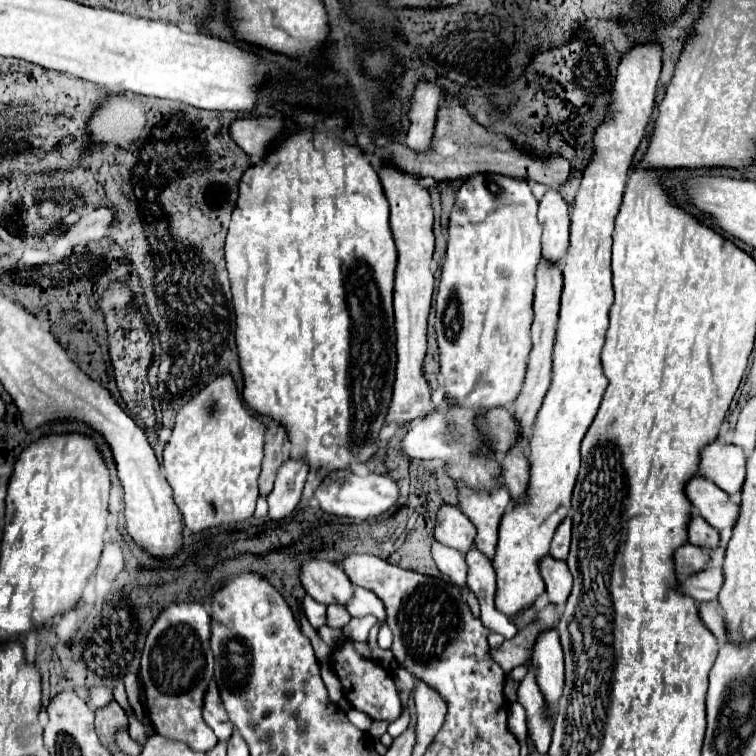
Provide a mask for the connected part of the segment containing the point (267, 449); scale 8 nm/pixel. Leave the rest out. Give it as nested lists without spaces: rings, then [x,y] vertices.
[[[278,426],[276,432],[266,440],[264,444],[264,460],[262,460],[262,472],[258,478],[260,494],[268,494],[274,486],[274,476],[278,466],[282,466],[282,460],[286,460],[290,454],[290,440],[284,426]]]

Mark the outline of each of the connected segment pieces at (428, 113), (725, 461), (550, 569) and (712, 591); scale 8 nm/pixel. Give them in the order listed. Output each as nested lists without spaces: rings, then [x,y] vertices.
[[[420,78],[414,86],[414,92],[410,98],[410,110],[408,110],[410,128],[406,134],[406,144],[414,150],[426,150],[430,146],[440,92],[442,88],[438,84],[428,82],[424,78]]]
[[[716,440],[704,448],[700,472],[724,492],[736,494],[742,490],[746,478],[746,456],[742,448]]]
[[[546,556],[540,564],[540,574],[546,582],[546,594],[550,602],[556,606],[564,606],[572,590],[572,576],[566,562]]]
[[[715,550],[710,554],[711,562],[702,572],[694,574],[694,576],[688,576],[684,582],[682,582],[682,592],[692,596],[696,602],[702,602],[702,600],[716,600],[718,598],[718,592],[724,584],[724,574],[722,572],[723,561],[725,552],[721,550]]]

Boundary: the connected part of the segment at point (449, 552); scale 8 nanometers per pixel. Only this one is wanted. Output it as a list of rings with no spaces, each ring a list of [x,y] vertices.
[[[434,542],[432,544],[432,556],[434,556],[434,562],[436,562],[438,570],[444,576],[448,576],[448,580],[454,586],[466,588],[466,560],[458,550]]]

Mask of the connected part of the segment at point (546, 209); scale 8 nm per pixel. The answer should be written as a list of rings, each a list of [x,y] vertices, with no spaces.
[[[548,188],[540,200],[538,222],[542,226],[542,254],[550,262],[560,262],[568,246],[570,204],[556,188]]]

